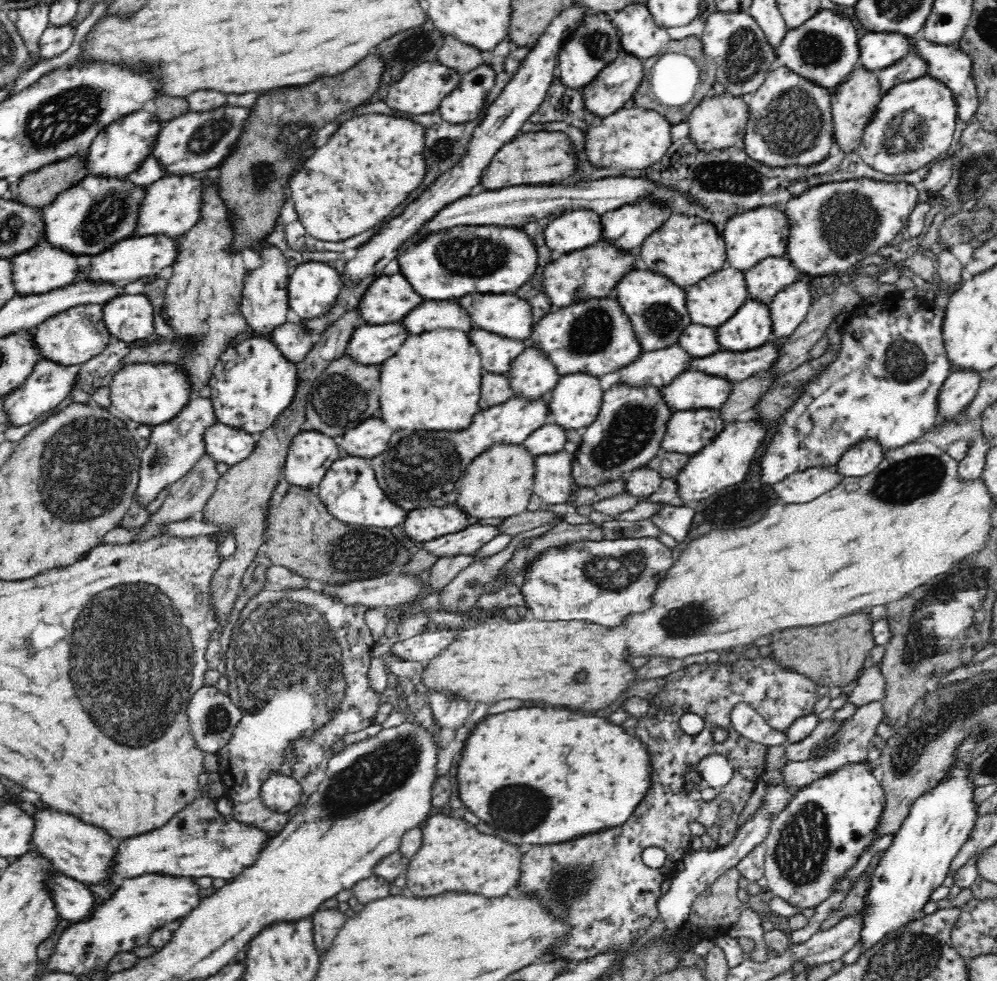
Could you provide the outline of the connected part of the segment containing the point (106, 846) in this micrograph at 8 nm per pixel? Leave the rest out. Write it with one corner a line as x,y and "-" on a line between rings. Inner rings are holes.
44,806
38,807
33,816
36,819
36,828
32,834
32,848
42,851
54,863
56,869
87,885
98,886
118,882
114,870
116,870
116,858
120,854
118,848
120,842
112,838
104,828
80,822
74,815

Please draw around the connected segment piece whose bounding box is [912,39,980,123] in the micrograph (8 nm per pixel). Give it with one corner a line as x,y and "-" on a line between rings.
916,40
912,50
920,53
928,63
928,75
946,83
958,101
958,118
965,123
974,118
980,108
978,85
972,75
972,57
954,45
936,45
929,40

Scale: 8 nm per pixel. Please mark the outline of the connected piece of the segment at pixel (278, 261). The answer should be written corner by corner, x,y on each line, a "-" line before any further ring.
274,245
262,248
258,254
262,258
262,265
246,274
247,278
244,290
242,290
242,314
256,334
268,336
278,326
288,322
288,310
290,310
288,286
291,278
288,274
288,264
290,261

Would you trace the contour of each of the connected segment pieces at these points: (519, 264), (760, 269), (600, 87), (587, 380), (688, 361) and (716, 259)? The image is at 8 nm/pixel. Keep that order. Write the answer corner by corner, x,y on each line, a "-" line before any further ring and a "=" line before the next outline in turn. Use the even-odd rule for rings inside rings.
454,226
422,238
396,258
401,274
412,278
416,292
428,300
452,300
474,293
514,293
530,283
539,270
538,246
523,226
=
786,256
760,259
745,274
748,296
763,303
772,302
773,298
786,286
798,281
802,273
=
623,53
610,62
592,84
582,89
586,109
603,118
632,100
644,80
642,63
638,57
=
576,371
560,377
559,384
550,392
550,409
552,409
549,423
558,424
566,430
588,427
599,418
602,410
602,398
604,394
600,377
=
680,343
657,351
644,351
634,362
618,371
618,382
670,386
678,374
690,371
694,358
=
673,214
664,226
644,240
640,247
643,267
667,276
680,288
688,288
727,266
726,242
718,227
701,214

